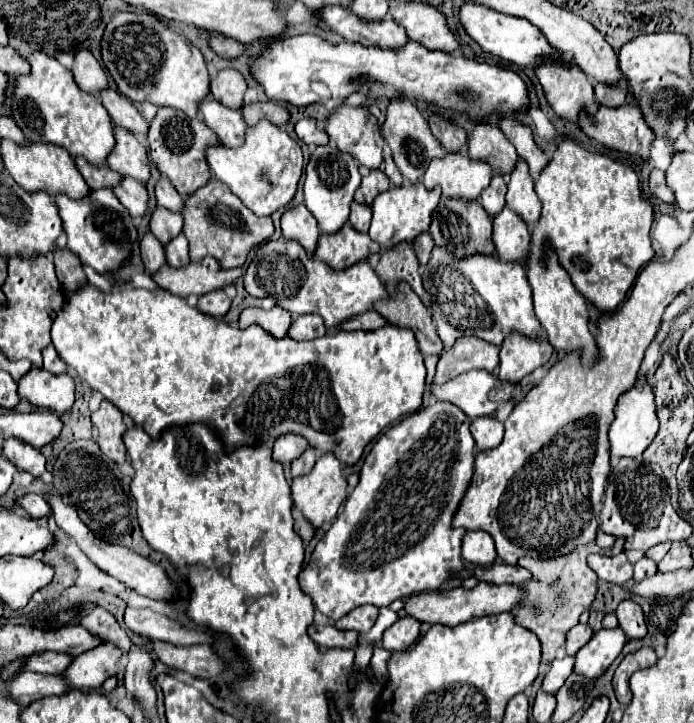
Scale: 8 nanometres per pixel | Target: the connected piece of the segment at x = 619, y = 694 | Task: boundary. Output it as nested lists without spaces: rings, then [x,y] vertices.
[[[640,648],[638,652],[624,656],[624,660],[618,664],[618,668],[614,672],[614,692],[616,692],[616,698],[622,706],[630,704],[630,700],[632,700],[632,692],[630,692],[630,684],[628,684],[630,676],[636,670],[654,666],[656,662],[658,662],[658,658],[652,648]]]

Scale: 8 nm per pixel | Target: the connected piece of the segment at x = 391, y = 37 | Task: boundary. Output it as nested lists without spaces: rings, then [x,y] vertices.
[[[328,6],[320,12],[320,20],[344,36],[346,42],[358,42],[362,46],[398,50],[408,42],[406,30],[392,18],[386,18],[384,22],[360,22],[360,18],[356,18],[350,10]]]

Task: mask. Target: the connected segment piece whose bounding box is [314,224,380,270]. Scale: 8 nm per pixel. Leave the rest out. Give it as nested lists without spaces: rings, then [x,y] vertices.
[[[348,224],[344,226],[344,230],[340,230],[340,234],[334,234],[334,238],[320,236],[314,258],[332,266],[334,270],[346,270],[378,252],[380,246],[376,246],[376,242],[368,238],[368,234],[356,234],[356,230],[352,230]]]

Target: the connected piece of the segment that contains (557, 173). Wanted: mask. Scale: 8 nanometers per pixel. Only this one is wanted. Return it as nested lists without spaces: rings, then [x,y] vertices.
[[[562,140],[552,162],[536,180],[536,194],[542,202],[542,216],[532,232],[532,244],[540,248],[542,254],[552,248],[558,256],[558,262],[568,270],[576,290],[598,310],[614,312],[626,298],[640,270],[654,260],[654,250],[650,246],[650,226],[654,212],[652,204],[648,204],[640,194],[638,174],[616,160],[586,152],[572,140]]]

